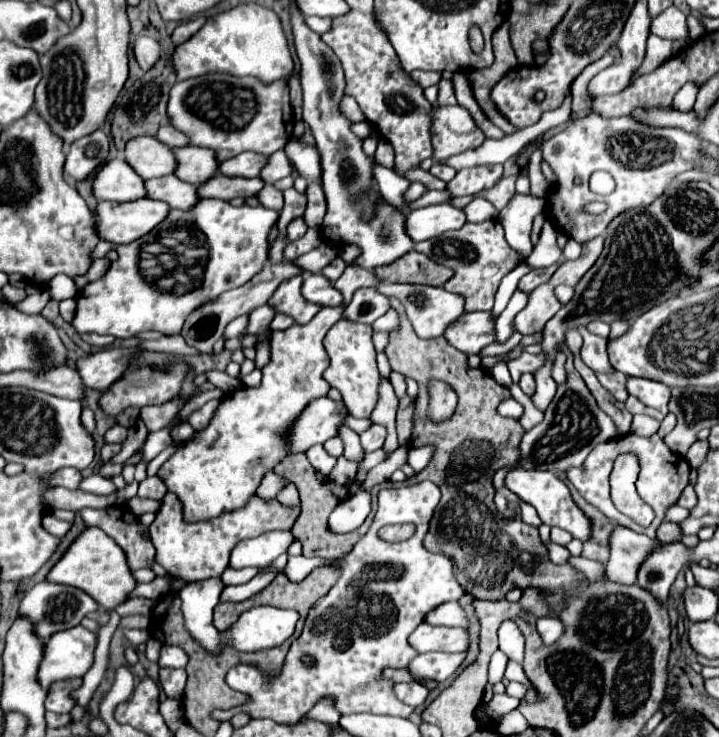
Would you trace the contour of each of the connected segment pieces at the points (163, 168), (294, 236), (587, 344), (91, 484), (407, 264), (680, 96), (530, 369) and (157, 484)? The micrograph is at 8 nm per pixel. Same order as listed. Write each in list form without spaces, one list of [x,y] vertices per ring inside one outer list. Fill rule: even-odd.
[[[135,137],[125,147],[125,159],[143,177],[163,177],[175,173],[177,159],[171,147],[157,141],[157,137]]]
[[[299,217],[299,219],[295,219],[295,221],[289,223],[289,227],[287,227],[287,237],[289,237],[289,241],[297,241],[297,239],[301,239],[301,237],[305,235],[305,231],[307,231],[307,225],[305,225],[305,221]]]
[[[585,326],[578,327],[578,331],[583,335],[583,347],[581,347],[581,357],[583,361],[595,371],[613,371],[611,363],[607,359],[607,339],[589,333]]]
[[[93,473],[91,477],[85,477],[81,481],[81,489],[89,491],[89,493],[95,493],[95,495],[111,495],[111,493],[117,491],[111,479],[105,479],[105,477],[97,475],[97,473]]]
[[[407,253],[405,257],[397,259],[393,265],[387,265],[383,269],[375,269],[377,277],[391,283],[423,283],[441,287],[445,281],[453,277],[453,269],[443,267],[435,261],[431,261],[423,253]]]
[[[683,85],[681,91],[675,95],[675,101],[673,101],[673,109],[681,111],[681,113],[687,113],[693,109],[693,103],[695,103],[695,97],[697,97],[697,87],[695,85]]]
[[[523,351],[517,359],[507,363],[507,367],[511,371],[511,377],[513,377],[513,383],[519,383],[523,373],[535,373],[539,367],[545,365],[545,361],[547,361],[547,355],[543,351],[537,353],[537,355],[531,355],[531,353]]]
[[[155,475],[155,477],[147,477],[147,479],[143,479],[143,481],[139,483],[139,493],[137,493],[137,495],[139,495],[139,497],[149,497],[149,499],[161,501],[165,493],[167,493],[165,483],[159,481],[159,477]]]

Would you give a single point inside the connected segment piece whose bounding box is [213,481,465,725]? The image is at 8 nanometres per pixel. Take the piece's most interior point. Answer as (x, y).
(361, 626)

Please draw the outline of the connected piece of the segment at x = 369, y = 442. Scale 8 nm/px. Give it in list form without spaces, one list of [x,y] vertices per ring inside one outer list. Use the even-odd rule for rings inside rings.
[[[373,425],[361,433],[361,447],[365,453],[371,453],[381,449],[385,439],[387,439],[387,429],[383,425]]]

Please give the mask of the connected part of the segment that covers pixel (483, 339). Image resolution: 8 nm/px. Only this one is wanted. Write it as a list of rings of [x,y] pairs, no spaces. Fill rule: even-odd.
[[[476,311],[463,313],[455,319],[443,333],[443,337],[459,351],[469,355],[479,353],[485,345],[493,343],[495,339],[495,319],[491,311]]]

